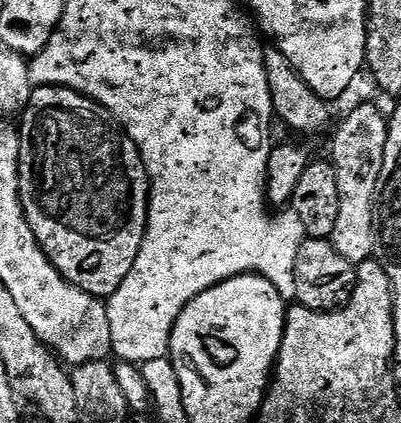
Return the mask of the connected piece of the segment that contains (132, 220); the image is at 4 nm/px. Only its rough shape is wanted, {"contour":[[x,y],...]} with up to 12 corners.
{"contour":[[35,88],[19,199],[65,281],[110,298],[146,234],[136,143]]}

